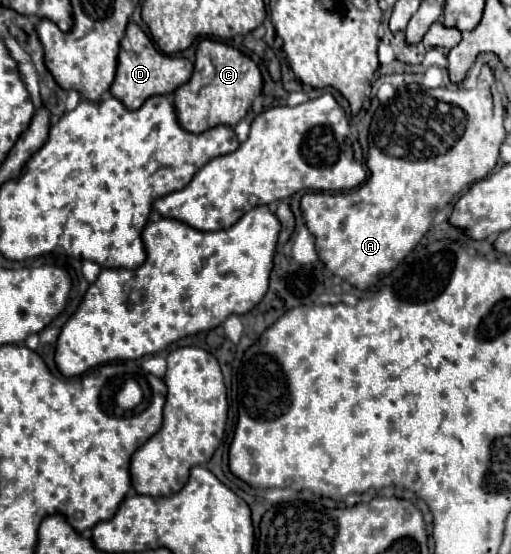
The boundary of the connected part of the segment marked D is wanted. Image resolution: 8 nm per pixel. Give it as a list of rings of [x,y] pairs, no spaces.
[[[133,21],[127,25],[125,37],[121,41],[121,53],[119,53],[119,65],[115,81],[109,89],[113,97],[117,97],[127,109],[139,109],[151,95],[171,95],[177,87],[185,85],[193,75],[195,65],[182,56],[169,56],[157,51],[149,37],[143,33],[139,25]]]

